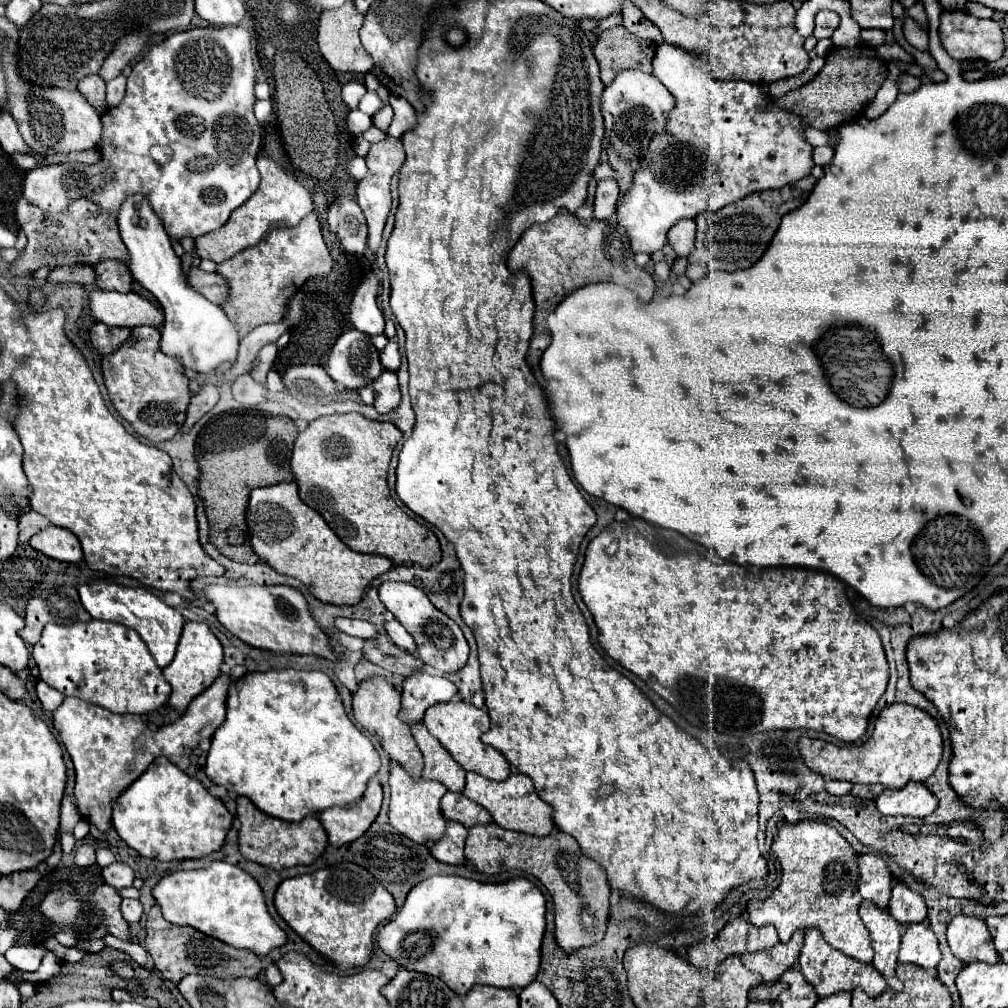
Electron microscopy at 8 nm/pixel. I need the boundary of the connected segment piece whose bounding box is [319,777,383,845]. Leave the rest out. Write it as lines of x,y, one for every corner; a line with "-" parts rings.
373,777
369,779
361,801
357,801
355,805
329,807
321,811
319,821
329,835
329,843
345,845
345,843
355,841
359,835
363,835
371,827
375,817
379,815
381,799
383,799
381,783
377,781
377,777

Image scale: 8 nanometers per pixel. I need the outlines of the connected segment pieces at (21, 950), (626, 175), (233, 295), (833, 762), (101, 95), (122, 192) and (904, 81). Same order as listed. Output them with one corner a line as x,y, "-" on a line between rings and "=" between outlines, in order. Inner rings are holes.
15,945
5,953
5,959
21,971
37,971
45,953
43,945
=
607,147
607,157
609,157
611,167
617,171
617,183
619,183
619,189
621,189
619,195
623,197
625,191
631,187
631,175
633,175
631,165
625,163
625,161
621,161
621,159
617,157
617,153
615,153
613,149
609,149
609,147
=
309,213
295,227
279,227
269,231
257,245
239,251
235,257
217,265
219,275
229,281
229,301
223,305
227,317
235,323
239,337
263,323
277,323
283,319
285,305
309,277
325,275
333,267
333,259
323,241
321,227
315,213
=
893,703
879,713
873,735
863,745
837,747
827,741
799,737
797,747
805,765
823,777
863,785
879,783
887,789
903,789
909,781
923,783
933,775
943,753
943,741
935,719
927,717
921,709
911,709
909,705
899,703
=
89,75
87,79
79,81
77,91
91,103
91,107
97,109
97,113
103,113
107,109
107,103
105,103
105,81
99,75
=
197,27
173,33
165,41
153,45
149,53
135,63
127,79
123,101
101,115
103,135
99,141
99,153
101,159
113,167
115,181
103,185
91,199
101,209
117,215
127,195
143,193
149,197
153,211
163,221
171,239
195,239
223,227
231,211
243,205
259,187
255,159
261,147
263,127
253,115
253,87
255,67
251,63
249,31
243,27
=
906,72
902,73
898,77
897,82
898,82
899,91
904,93
915,91
915,89
917,89
921,84
919,78
909,75

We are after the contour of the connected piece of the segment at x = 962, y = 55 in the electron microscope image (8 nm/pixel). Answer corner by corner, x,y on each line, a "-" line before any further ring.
943,11
941,25
939,25
939,37
947,53
957,61
979,61
981,59
981,61
991,63
991,61
1001,59
1005,51
1001,25
995,19
979,19
965,11

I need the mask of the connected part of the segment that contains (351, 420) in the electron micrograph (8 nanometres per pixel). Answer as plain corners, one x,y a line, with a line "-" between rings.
359,413
319,417
297,435
291,471
299,483
299,497
325,517
347,547
383,555
397,565
411,561
429,569
441,561
435,533
399,509
387,487
391,453
401,437
403,433
393,423
371,421

